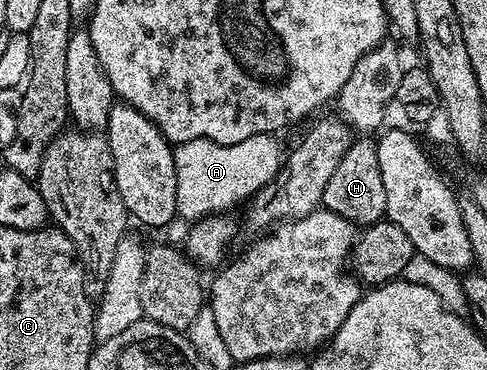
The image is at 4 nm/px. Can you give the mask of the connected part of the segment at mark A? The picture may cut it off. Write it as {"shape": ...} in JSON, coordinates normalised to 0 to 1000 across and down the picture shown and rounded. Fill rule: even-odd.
{"shape":[[[559,362],[515,368],[491,389],[450,389],[423,373],[370,386],[355,408],[363,478],[363,576],[394,605],[474,568],[485,546],[517,538],[577,459],[581,405]]]}

